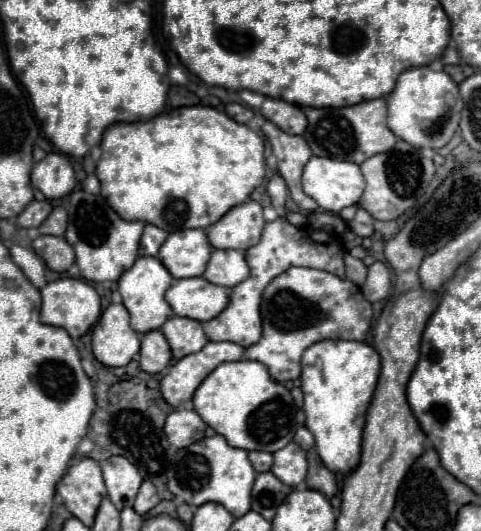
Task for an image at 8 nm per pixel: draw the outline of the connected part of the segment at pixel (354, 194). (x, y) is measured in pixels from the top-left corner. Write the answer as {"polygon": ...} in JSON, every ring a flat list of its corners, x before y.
{"polygon":[[313,156,305,170,303,170,303,190,307,196,311,196,323,210,339,214,343,208,353,206,359,202,363,190,365,190,365,178,357,164,343,162,343,160,331,160,331,158,319,158]]}

